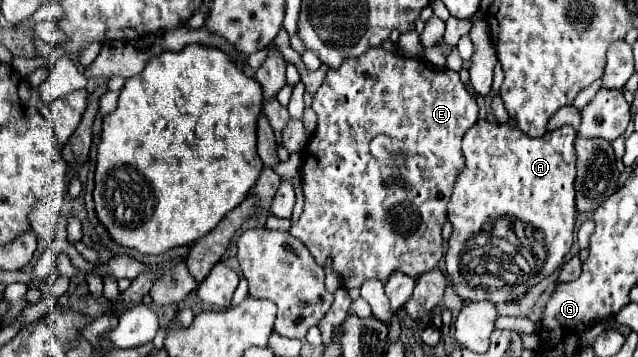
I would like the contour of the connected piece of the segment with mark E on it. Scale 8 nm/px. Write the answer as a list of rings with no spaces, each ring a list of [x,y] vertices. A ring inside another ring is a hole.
[[[379,46],[379,48],[371,48],[371,52],[365,52],[363,56],[359,56],[359,60],[345,60],[339,68],[329,68],[321,88],[313,96],[313,104],[311,106],[313,106],[319,122],[317,122],[315,134],[311,136],[307,146],[303,148],[301,182],[303,182],[305,206],[303,206],[301,216],[291,224],[291,230],[289,230],[291,236],[295,236],[295,238],[303,240],[303,244],[307,244],[307,248],[311,250],[311,254],[313,254],[313,258],[315,258],[315,262],[319,266],[325,266],[327,260],[329,260],[333,272],[337,272],[341,276],[341,280],[345,282],[347,290],[361,288],[361,284],[365,280],[371,280],[371,278],[387,282],[387,278],[395,270],[405,272],[405,274],[409,274],[413,278],[419,278],[421,274],[429,272],[431,268],[437,268],[441,258],[443,258],[441,228],[443,228],[443,222],[447,218],[447,202],[449,202],[451,192],[453,192],[455,176],[463,170],[461,140],[463,140],[465,132],[477,122],[477,102],[467,92],[465,84],[459,78],[459,72],[453,72],[453,70],[431,70],[429,64],[423,62],[421,58],[409,58],[403,52],[389,52],[389,50]],[[379,134],[387,134],[392,140],[392,162],[390,164],[381,164],[369,152],[369,142],[375,136],[379,136]]]

